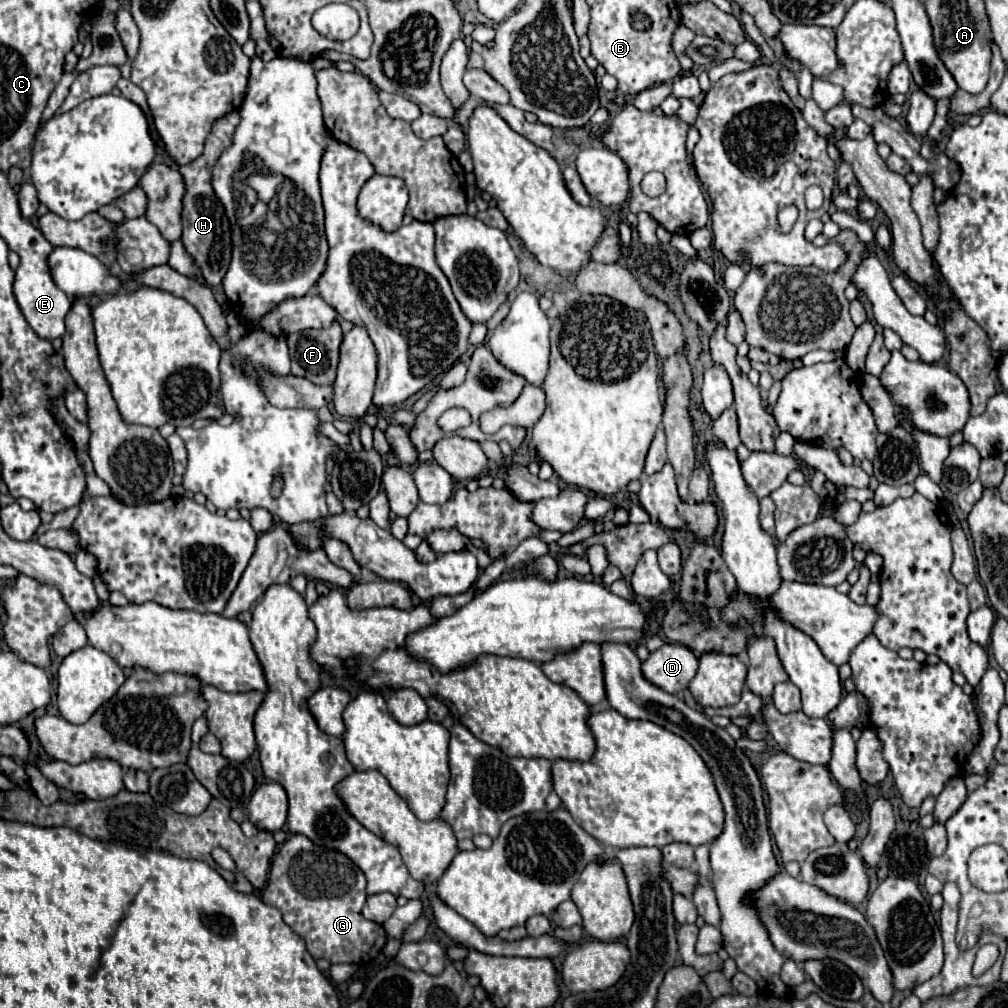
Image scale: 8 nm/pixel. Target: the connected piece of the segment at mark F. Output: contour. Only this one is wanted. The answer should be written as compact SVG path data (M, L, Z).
M333 323L327 329L289 333L291 373L313 381L315 385L333 385L341 341L343 333L339 323Z

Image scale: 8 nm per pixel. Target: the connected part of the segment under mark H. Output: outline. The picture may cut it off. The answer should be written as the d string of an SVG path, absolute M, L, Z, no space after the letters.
M231 111L225 117L217 119L205 139L203 153L195 161L191 161L187 165L171 163L171 166L183 175L185 185L187 185L187 195L183 199L183 215L181 215L183 217L183 237L181 239L185 243L187 251L193 255L195 263L201 267L201 275L203 275L205 283L209 283L211 287L219 285L223 281L223 275L227 273L227 267L231 263L231 249L233 249L231 225L229 225L225 207L221 205L221 201L217 199L217 195L211 187L211 165L217 163L221 151L227 147L227 143L231 143L231 135L233 135L233 129L237 127L237 123L239 123L237 111Z

